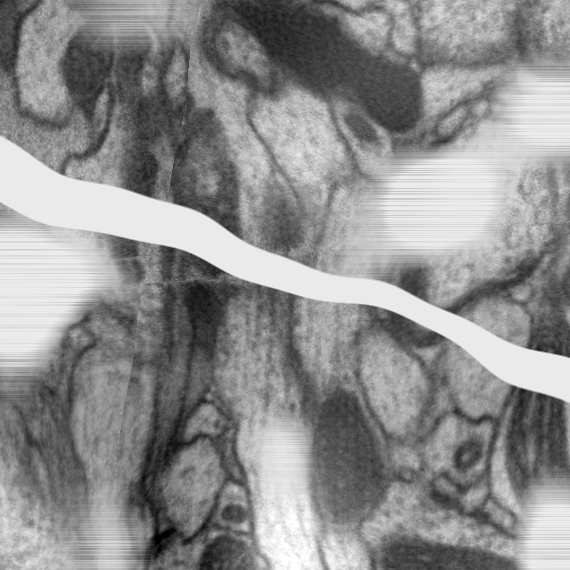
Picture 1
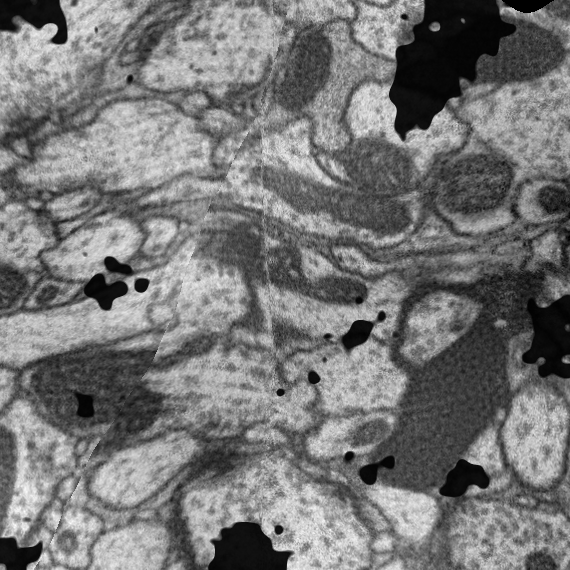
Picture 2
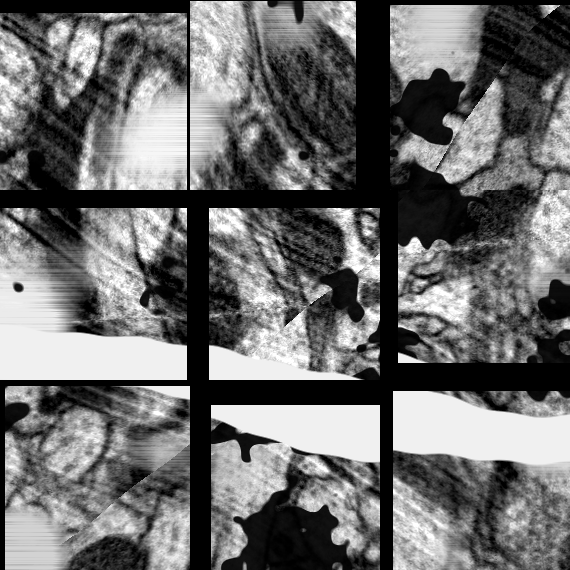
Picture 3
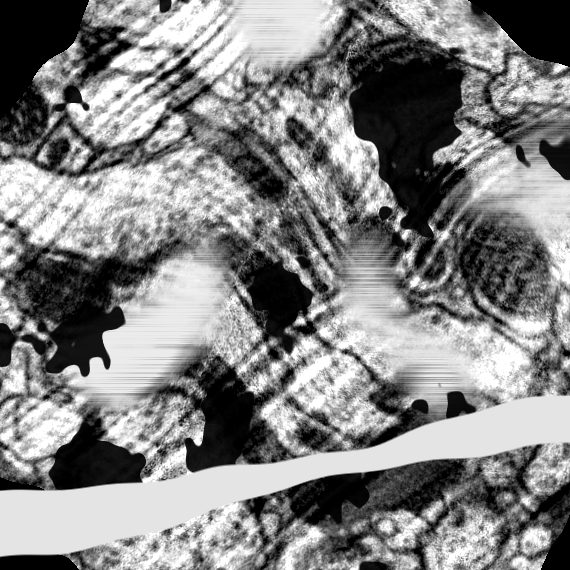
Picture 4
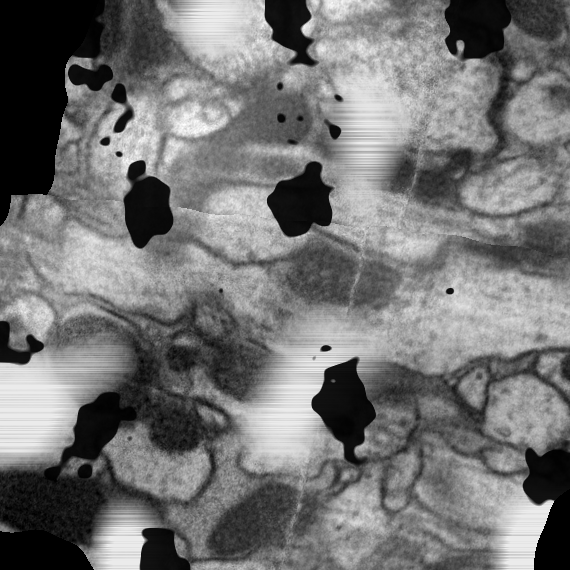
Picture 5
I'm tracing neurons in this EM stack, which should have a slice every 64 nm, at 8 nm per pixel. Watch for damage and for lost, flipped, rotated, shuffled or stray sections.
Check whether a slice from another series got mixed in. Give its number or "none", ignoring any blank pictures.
none

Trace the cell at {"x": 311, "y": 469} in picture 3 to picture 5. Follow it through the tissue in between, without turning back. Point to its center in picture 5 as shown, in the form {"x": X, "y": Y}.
{"x": 472, "y": 389}

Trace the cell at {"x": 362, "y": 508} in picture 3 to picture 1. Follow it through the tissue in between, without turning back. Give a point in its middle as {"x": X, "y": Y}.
{"x": 143, "y": 528}

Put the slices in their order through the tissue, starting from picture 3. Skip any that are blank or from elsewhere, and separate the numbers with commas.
3, 5, 4, 1, 2

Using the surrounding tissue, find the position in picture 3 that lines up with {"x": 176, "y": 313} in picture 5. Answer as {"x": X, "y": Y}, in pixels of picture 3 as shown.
{"x": 234, "y": 101}

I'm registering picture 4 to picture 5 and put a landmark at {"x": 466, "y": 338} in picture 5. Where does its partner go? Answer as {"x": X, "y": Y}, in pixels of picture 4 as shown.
{"x": 154, "y": 181}

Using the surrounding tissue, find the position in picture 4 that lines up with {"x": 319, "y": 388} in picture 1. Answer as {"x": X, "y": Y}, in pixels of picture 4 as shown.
{"x": 127, "y": 276}

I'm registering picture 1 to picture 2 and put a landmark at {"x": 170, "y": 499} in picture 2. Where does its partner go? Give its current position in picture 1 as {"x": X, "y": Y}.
{"x": 430, "y": 346}

